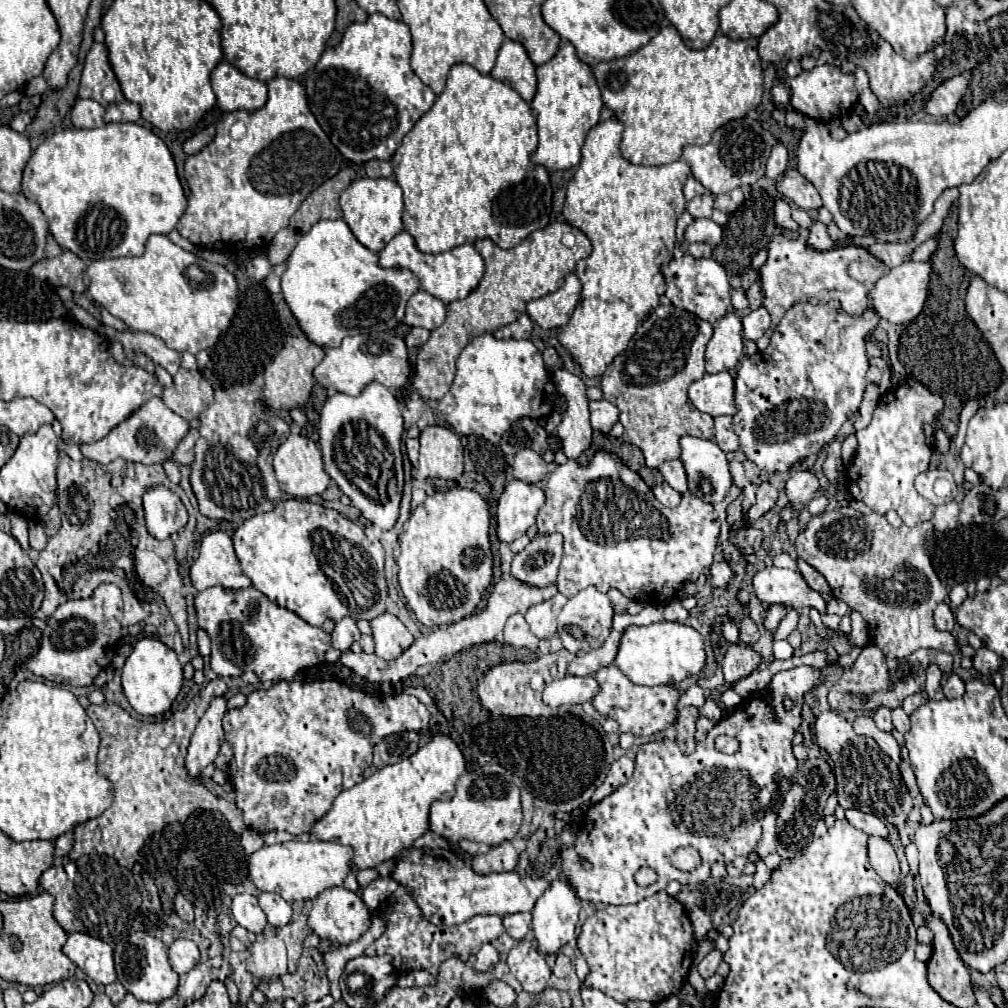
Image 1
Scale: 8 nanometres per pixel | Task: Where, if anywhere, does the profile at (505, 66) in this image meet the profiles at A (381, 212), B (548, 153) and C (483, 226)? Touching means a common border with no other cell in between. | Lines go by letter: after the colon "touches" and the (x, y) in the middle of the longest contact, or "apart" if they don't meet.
A: apart
B: touches (536, 84)
C: touches (510, 87)

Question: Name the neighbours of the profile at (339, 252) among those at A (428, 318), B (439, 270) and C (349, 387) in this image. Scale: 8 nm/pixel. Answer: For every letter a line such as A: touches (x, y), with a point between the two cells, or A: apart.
A: touches (407, 303)
B: touches (400, 267)
C: touches (359, 334)

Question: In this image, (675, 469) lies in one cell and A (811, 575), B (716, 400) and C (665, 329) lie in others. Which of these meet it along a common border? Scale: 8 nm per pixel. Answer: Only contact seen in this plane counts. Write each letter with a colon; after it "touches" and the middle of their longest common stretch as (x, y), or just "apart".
A: apart
B: apart
C: touches (669, 460)

